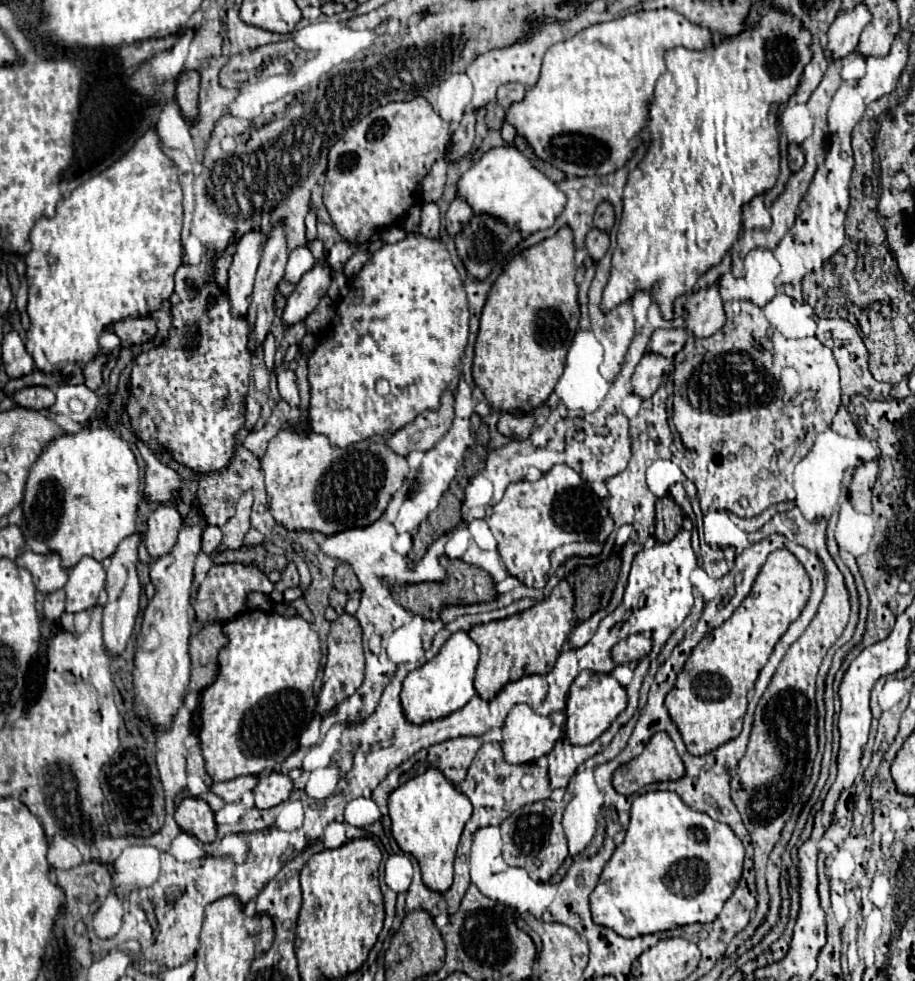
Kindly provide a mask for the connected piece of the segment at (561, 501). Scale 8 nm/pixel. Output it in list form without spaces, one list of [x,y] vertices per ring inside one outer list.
[[[556,464],[552,470],[542,474],[540,480],[520,480],[506,488],[502,500],[486,508],[484,520],[488,522],[494,538],[498,540],[498,552],[512,576],[530,588],[544,588],[556,568],[572,556],[594,556],[600,554],[602,544],[610,536],[614,522],[608,514],[606,504],[592,492],[592,488],[566,464]]]

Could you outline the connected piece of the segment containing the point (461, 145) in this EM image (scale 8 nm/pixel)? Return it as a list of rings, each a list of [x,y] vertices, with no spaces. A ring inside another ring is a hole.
[[[476,110],[466,112],[458,130],[452,134],[452,150],[448,154],[448,160],[458,160],[464,154],[472,150],[474,142],[474,124],[476,124]]]

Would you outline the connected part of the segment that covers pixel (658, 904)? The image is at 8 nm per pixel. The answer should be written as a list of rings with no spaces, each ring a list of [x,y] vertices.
[[[674,792],[640,794],[632,802],[626,838],[606,862],[600,880],[590,894],[592,920],[604,928],[612,928],[624,938],[670,930],[672,924],[684,926],[694,922],[714,922],[724,902],[738,886],[742,862],[744,846],[728,824],[716,822],[704,812],[694,812]]]

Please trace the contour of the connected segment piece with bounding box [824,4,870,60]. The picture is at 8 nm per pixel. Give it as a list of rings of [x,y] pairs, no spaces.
[[[858,4],[850,12],[840,12],[826,36],[828,38],[828,44],[824,50],[826,58],[838,60],[854,52],[858,46],[858,38],[868,22],[870,22],[870,12],[864,4]]]

